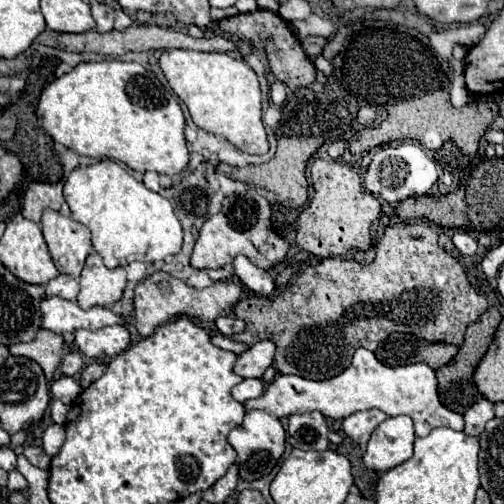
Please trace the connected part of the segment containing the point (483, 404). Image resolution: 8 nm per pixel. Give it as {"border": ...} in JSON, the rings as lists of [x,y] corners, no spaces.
{"border":[[[488,399],[476,401],[476,405],[472,405],[472,407],[464,413],[464,421],[466,421],[464,433],[478,437],[478,435],[484,431],[486,423],[488,423],[492,417],[494,417],[494,405],[492,405]]]}

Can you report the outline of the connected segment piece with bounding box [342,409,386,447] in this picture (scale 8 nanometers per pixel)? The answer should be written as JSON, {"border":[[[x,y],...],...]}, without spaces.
{"border":[[[368,409],[368,411],[358,411],[342,421],[344,433],[360,447],[364,447],[372,435],[372,431],[386,419],[386,415],[380,409]]]}

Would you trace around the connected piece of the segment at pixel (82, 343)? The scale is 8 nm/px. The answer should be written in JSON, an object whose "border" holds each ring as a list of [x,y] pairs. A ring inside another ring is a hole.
{"border":[[[112,325],[98,331],[86,331],[76,329],[74,331],[74,343],[86,357],[94,359],[108,359],[128,349],[130,345],[130,333],[124,325]]]}

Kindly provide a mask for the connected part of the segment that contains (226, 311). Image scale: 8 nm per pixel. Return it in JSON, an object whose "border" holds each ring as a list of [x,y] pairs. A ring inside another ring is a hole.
{"border":[[[158,271],[138,283],[134,289],[134,325],[142,337],[150,337],[156,327],[164,325],[170,317],[176,315],[190,315],[200,321],[214,321],[220,315],[232,315],[240,293],[242,287],[232,281],[216,281],[206,289],[194,289],[180,279]]]}

